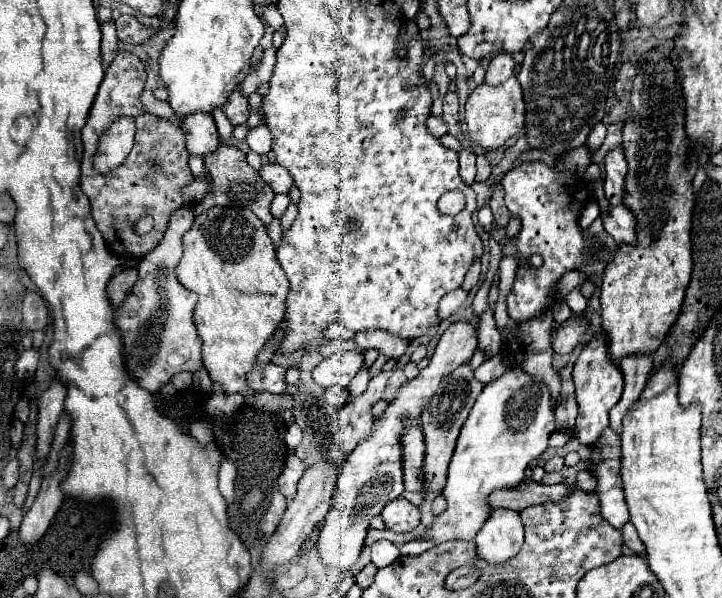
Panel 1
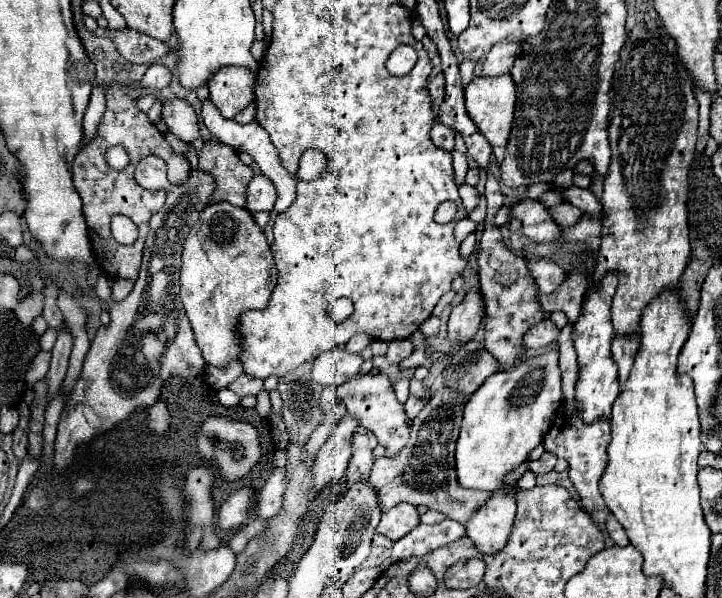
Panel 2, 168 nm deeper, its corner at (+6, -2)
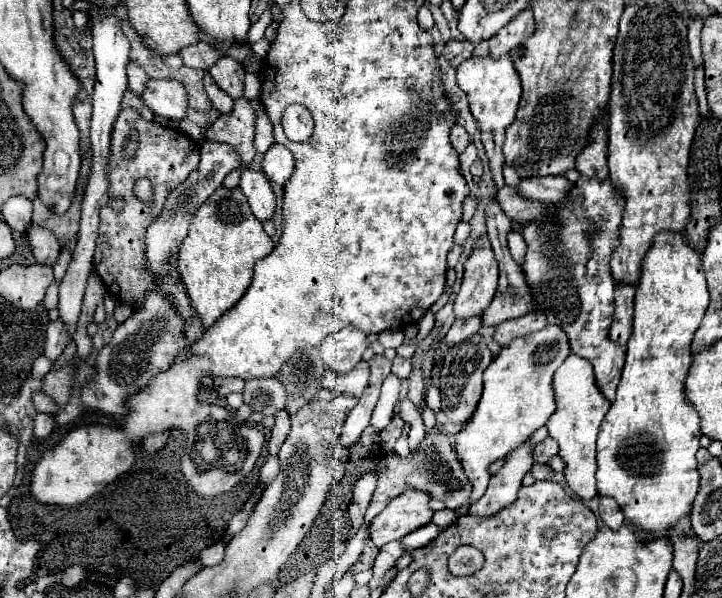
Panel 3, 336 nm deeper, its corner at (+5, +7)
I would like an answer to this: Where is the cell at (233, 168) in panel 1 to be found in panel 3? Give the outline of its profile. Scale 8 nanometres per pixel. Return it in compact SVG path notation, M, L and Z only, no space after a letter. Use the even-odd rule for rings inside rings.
M238 98L234 100L234 110L230 114L222 114L206 132L206 140L210 142L226 142L238 150L242 156L244 166L240 170L234 170L234 174L228 174L224 180L226 188L236 188L240 182L242 170L252 162L256 148L254 148L254 120L256 114L252 108L258 108L256 100Z

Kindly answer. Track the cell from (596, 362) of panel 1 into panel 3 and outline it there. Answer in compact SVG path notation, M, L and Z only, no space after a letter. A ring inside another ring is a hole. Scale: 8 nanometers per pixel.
M602 118L602 122L596 122L590 128L588 146L576 156L576 170L580 172L580 178L576 180L572 192L556 204L546 204L548 214L544 218L524 222L522 236L528 248L520 268L532 292L534 312L542 312L548 324L556 322L566 332L570 350L576 356L582 356L592 362L598 388L610 402L614 402L616 386L620 382L620 374L624 366L626 348L612 342L608 336L612 314L614 314L614 278L610 274L610 254L618 240L618 226L624 212L624 194L618 188L614 188L610 182L606 156L608 156L608 118Z

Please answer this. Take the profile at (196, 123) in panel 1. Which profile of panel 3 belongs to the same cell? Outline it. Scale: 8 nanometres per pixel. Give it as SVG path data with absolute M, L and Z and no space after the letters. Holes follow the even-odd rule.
M148 80L140 94L144 104L158 116L170 120L184 120L188 110L186 90L178 80Z

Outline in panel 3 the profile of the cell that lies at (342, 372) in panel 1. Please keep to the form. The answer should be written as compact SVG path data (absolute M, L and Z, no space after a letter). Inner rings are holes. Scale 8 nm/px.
M344 326L342 330L330 334L317 348L320 358L330 370L348 372L362 360L362 354L368 346L370 342L366 332L354 326Z

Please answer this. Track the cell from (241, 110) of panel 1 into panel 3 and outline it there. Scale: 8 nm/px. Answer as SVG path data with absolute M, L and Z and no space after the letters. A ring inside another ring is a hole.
M220 58L210 70L210 76L214 78L214 82L232 98L240 98L242 90L244 90L244 66L238 64L232 58Z

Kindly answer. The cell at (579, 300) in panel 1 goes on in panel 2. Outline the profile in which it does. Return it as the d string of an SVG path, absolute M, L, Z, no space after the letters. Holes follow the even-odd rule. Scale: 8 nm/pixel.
M567 323L561 329L561 339L559 339L559 367L561 367L561 383L563 383L563 407L557 413L557 419L553 421L553 427L549 429L549 433L545 435L543 447L549 453L555 453L561 459L567 459L569 463L569 479L573 481L579 497L581 497L581 505L585 507L585 511L593 517L593 521L597 523L605 523L607 517L611 515L609 507L605 505L605 499L601 499L599 493L599 479L605 471L607 465L607 447L611 441L611 427L607 419L599 419L597 423L585 425L575 409L575 381L577 381L577 355L571 343L571 331L573 331L573 323Z

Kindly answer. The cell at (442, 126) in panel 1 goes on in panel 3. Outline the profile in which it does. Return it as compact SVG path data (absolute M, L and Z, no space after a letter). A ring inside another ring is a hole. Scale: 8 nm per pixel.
M454 124L454 126L452 126L450 140L452 140L452 146L458 150L458 154L462 154L462 152L466 150L466 146L470 144L470 136L468 136L466 128L460 126L460 124Z

